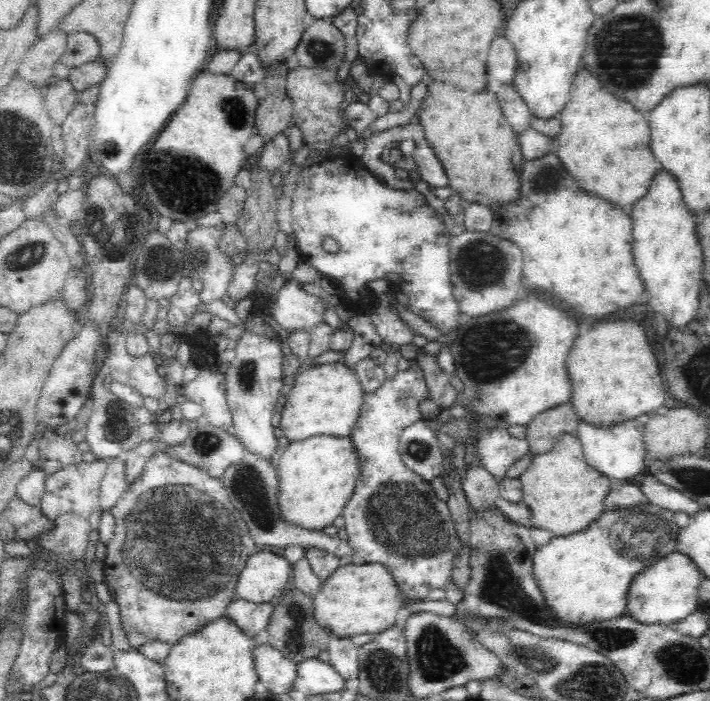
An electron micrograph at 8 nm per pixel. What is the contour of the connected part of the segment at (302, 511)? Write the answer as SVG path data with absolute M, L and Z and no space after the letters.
M313 436L292 442L284 450L277 471L277 516L288 526L316 532L334 524L352 494L358 465L351 437Z

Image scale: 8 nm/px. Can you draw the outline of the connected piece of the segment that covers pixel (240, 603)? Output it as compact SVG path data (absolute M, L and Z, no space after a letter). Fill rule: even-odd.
M241 598L230 602L223 618L227 618L240 632L244 633L250 640L256 640L264 630L272 613L271 603L250 603Z

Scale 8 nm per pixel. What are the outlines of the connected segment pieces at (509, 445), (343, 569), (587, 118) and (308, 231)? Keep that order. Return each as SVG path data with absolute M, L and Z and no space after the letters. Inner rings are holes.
M493 428L488 433L480 433L477 446L481 452L482 463L497 479L503 478L505 472L529 452L526 439L509 435L503 428Z
M341 564L330 576L323 579L322 586L311 596L315 623L330 637L348 638L362 634L376 635L390 628L396 613L405 606L405 598L398 599L398 588L390 573L379 564Z
M585 70L574 78L567 103L558 117L561 130L558 139L552 141L551 152L574 188L588 198L597 198L622 213L630 214L649 193L654 178L660 173L647 152L650 136L647 117L604 94L598 81Z
M348 154L346 156L324 158L319 163L314 163L304 170L301 170L300 174L295 178L295 188L291 200L290 216L293 228L292 235L295 240L295 248L297 248L299 252L299 262L307 262L314 270L319 272L320 278L324 278L324 280L330 282L330 286L334 288L335 294L347 312L350 312L352 316L358 314L371 315L378 307L379 299L370 286L373 282L378 280L388 281L391 292L408 296L406 302L408 302L409 308L420 318L428 322L428 324L432 324L432 328L436 328L436 330L440 332L440 335L450 336L451 333L456 335L462 326L464 317L458 310L457 302L451 293L452 287L449 275L449 238L451 234L448 233L444 224L439 221L440 216L436 211L426 203L426 199L422 193L419 193L414 187L394 188L388 186L384 181L378 180L378 178L374 176L374 173L368 170L368 167L365 166L360 157ZM326 237L332 237L337 240L339 244L338 252L329 253L323 249L322 240Z

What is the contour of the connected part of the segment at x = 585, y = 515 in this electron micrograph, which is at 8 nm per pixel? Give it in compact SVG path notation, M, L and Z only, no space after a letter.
M562 434L549 453L532 457L532 462L519 477L532 527L548 530L552 538L586 532L607 511L605 500L610 494L610 479L588 466L582 443L575 435Z

